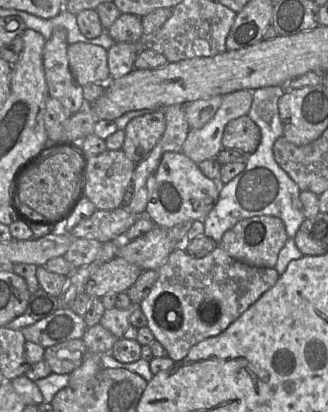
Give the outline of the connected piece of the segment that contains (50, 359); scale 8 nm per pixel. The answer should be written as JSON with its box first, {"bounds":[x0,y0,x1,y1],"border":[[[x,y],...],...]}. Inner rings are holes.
{"bounds":[44,339,87,375],"border":[[[71,339],[45,348],[44,361],[52,373],[69,375],[77,369],[87,355],[82,339]]]}

